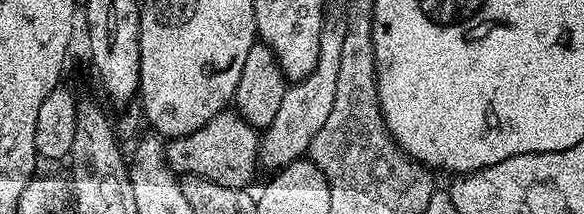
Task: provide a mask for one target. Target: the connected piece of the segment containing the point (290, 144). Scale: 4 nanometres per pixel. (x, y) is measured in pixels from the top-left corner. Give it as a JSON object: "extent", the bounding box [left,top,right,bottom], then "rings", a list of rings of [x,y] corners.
{"extent":[259,20,344,170],"rings":[[[328,20],[321,31],[321,51],[317,55],[317,67],[313,67],[313,71],[305,79],[288,84],[285,99],[281,99],[281,108],[277,110],[273,123],[262,134],[259,159],[264,170],[284,169],[310,150],[313,135],[317,135],[317,131],[321,131],[321,126],[325,124],[325,119],[329,119],[333,95],[337,95],[337,71],[341,67],[341,47],[344,43],[344,22]]]}

